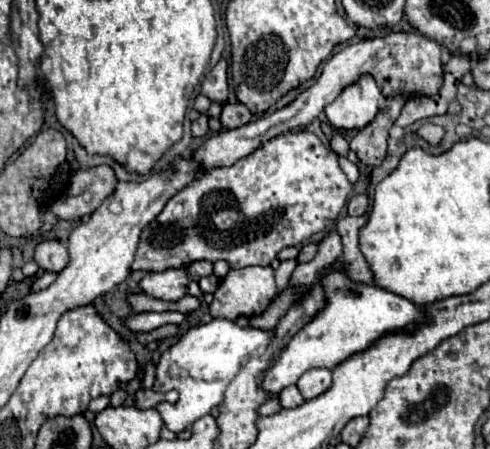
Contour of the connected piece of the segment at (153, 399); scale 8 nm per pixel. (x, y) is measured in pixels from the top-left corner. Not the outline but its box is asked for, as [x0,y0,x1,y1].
[136,390,178,408]

